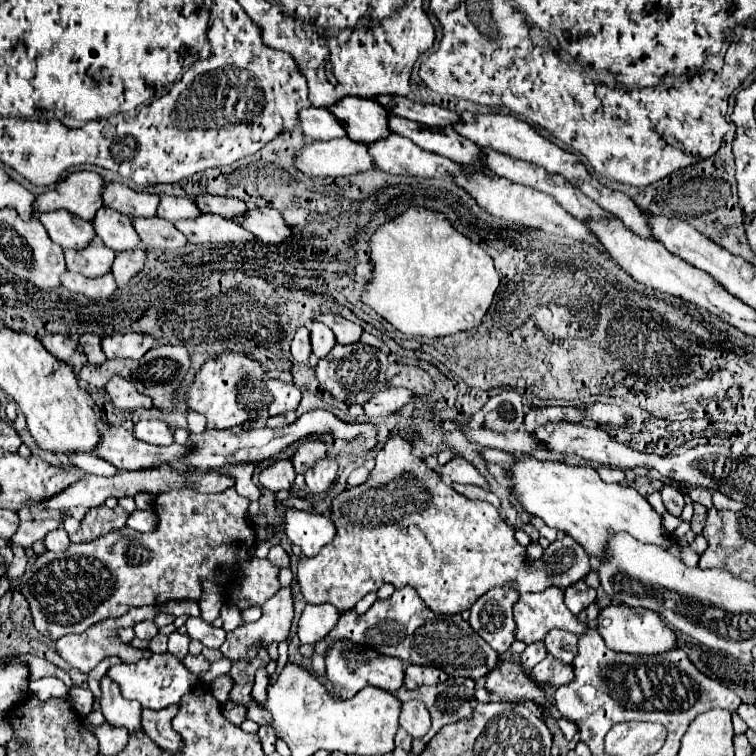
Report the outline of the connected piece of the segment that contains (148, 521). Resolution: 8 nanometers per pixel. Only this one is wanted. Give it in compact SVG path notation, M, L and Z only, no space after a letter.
M136 510L127 520L127 526L142 533L152 532L156 524L158 524L158 516L154 510Z

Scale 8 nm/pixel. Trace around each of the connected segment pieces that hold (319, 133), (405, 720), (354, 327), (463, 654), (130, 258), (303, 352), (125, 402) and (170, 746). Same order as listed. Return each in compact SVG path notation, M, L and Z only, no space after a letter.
M304 108L298 112L300 128L308 140L332 140L346 136L342 124L326 108Z
M408 700L402 704L402 716L400 726L412 736L422 738L430 730L430 712L426 706L418 700Z
M316 314L316 316L312 316L312 320L326 324L334 332L338 344L358 342L360 340L360 334L364 332L362 326L350 322L350 320L342 318L342 316L336 316L336 314Z
M410 586L396 590L388 600L374 602L374 606L362 616L358 616L354 610L340 614L334 630L324 640L320 640L314 650L318 654L324 654L336 638L348 638L386 656L400 658L406 664L436 666L442 668L448 676L466 676L472 680L484 678L500 662L498 652L494 652L490 644L486 644L472 630L472 626L462 620L460 614L434 614Z
M134 248L134 252L116 252L114 264L112 264L112 274L114 280L130 280L144 264L146 252L142 248Z
M298 326L296 334L292 338L292 356L298 362L308 362L310 360L310 354L312 354L312 348L310 348L310 332L308 332L306 326Z
M114 376L106 384L106 392L112 398L114 406L120 410L136 410L136 408L150 408L152 400L144 394L138 394L134 384L124 380L122 376Z
M172 704L170 708L162 708L162 710L142 710L142 730L162 748L166 748L168 752L176 752L182 746L180 736L172 730L170 720L176 716L178 706Z

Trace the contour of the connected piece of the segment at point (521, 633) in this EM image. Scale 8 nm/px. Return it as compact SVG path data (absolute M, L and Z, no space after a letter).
M556 586L540 594L522 594L514 604L516 640L532 644L542 640L552 628L562 628L572 634L586 632L588 624L580 622L564 604L562 590Z

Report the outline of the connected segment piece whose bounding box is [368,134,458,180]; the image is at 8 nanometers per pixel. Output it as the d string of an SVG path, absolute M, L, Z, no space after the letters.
M390 136L390 140L378 140L378 144L368 144L374 168L400 176L430 176L452 180L450 172L458 172L458 166L444 156L426 152L418 148L412 140L404 136Z

